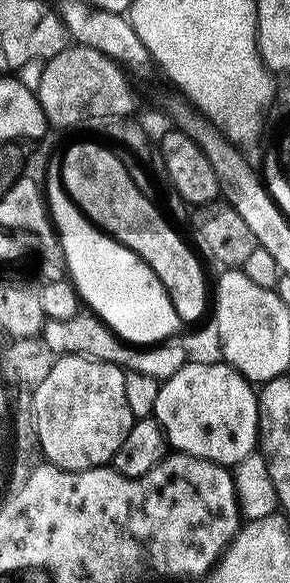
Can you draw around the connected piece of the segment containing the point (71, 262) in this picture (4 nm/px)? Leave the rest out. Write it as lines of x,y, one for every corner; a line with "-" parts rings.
54,159
46,165
46,185
44,181
44,200
50,219
54,223
54,232
58,234
61,260
66,262
66,273
69,280
74,282
78,296
83,302
90,304
89,312
118,334
123,341
133,343
138,347
149,347
164,341
171,340
178,328
183,328
184,322
180,315
176,315
176,307
172,307
172,299
168,299
168,291
156,279
152,267
144,263
128,247
124,247
119,241
102,232
98,226
82,214
81,209
66,193
62,185
62,162

